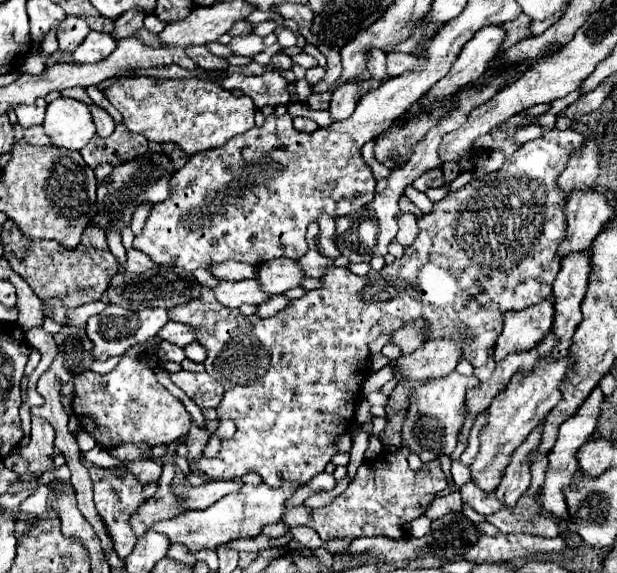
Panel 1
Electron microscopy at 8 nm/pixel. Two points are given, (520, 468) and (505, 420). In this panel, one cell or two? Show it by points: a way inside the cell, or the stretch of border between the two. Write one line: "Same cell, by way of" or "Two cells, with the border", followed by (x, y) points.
Two cells, with the border (495, 492), (500, 486), (514, 451), (543, 422)

